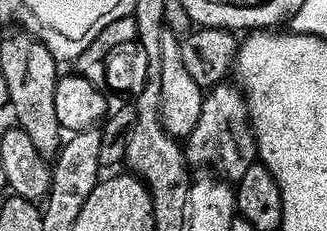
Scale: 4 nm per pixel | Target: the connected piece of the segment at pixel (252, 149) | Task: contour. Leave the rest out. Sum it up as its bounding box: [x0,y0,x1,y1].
[184,84,258,182]

